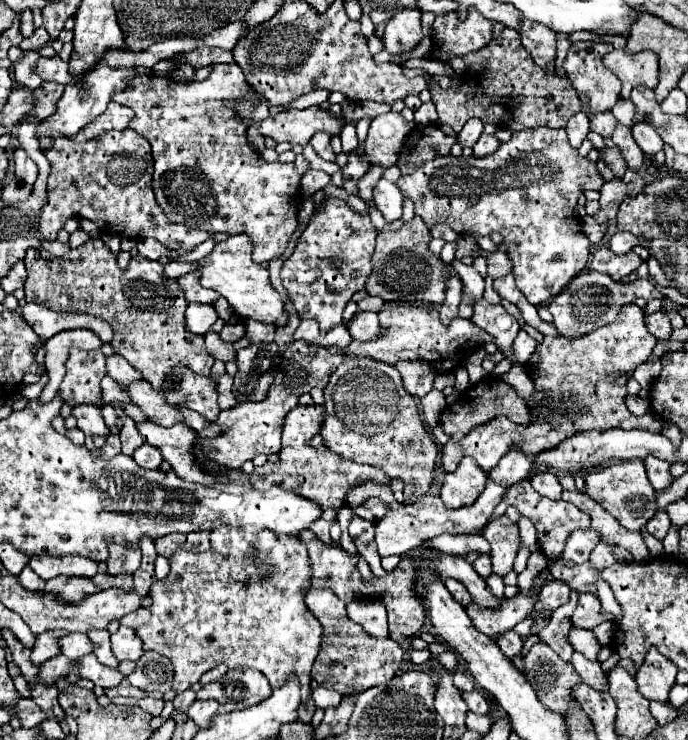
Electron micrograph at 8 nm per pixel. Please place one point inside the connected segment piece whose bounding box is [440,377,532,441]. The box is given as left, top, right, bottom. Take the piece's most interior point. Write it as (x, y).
(490, 398)

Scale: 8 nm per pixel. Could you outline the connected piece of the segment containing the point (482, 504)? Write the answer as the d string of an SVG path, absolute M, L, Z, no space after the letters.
M490 477L486 481L486 487L482 491L482 495L476 499L474 505L470 507L462 507L462 509L446 509L440 497L434 495L422 495L422 499L414 501L414 503L398 503L390 491L388 485L380 487L376 483L368 483L368 485L360 485L358 489L354 487L352 493L348 493L348 505L360 505L360 497L378 497L382 501L386 501L392 509L392 513L388 513L388 517L384 517L382 521L376 523L376 531L374 531L374 539L376 539L376 549L380 557L388 557L388 555L406 555L410 549L420 547L426 539L436 537L440 533L476 533L482 531L484 525L488 523L494 507L502 501L506 493L506 487L502 487L500 483L494 483Z

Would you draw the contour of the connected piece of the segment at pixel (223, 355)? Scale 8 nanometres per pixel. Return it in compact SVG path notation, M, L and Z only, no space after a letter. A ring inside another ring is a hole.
M206 333L204 335L204 341L206 341L206 349L208 349L208 353L214 357L214 359L220 359L220 361L232 361L236 355L234 355L234 351L232 351L232 343L226 343L226 341L222 341L220 339L220 335L218 333Z

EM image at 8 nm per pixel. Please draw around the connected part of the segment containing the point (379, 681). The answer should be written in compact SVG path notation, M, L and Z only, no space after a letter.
M308 589L304 601L324 629L320 653L312 669L312 677L322 687L334 689L342 695L350 695L376 685L384 685L398 673L398 667L404 659L404 649L390 639L376 639L368 635L362 625L354 623L348 617L344 603L330 589Z

